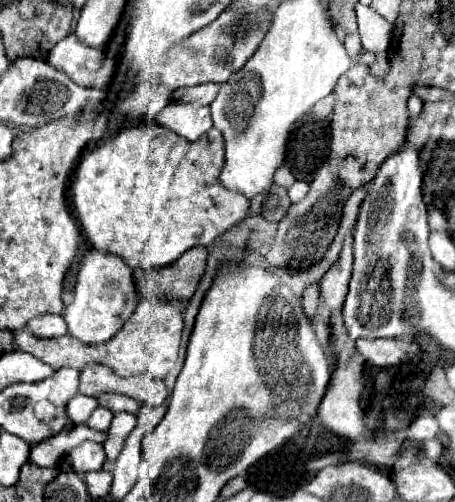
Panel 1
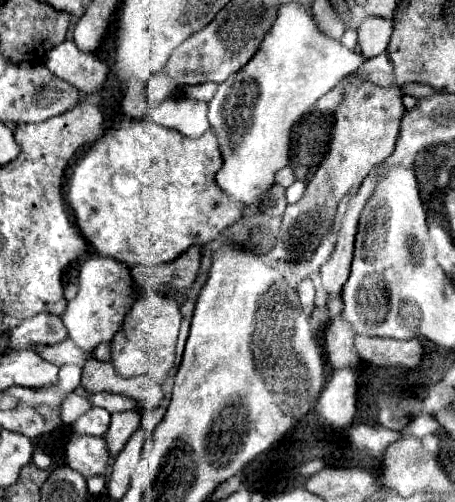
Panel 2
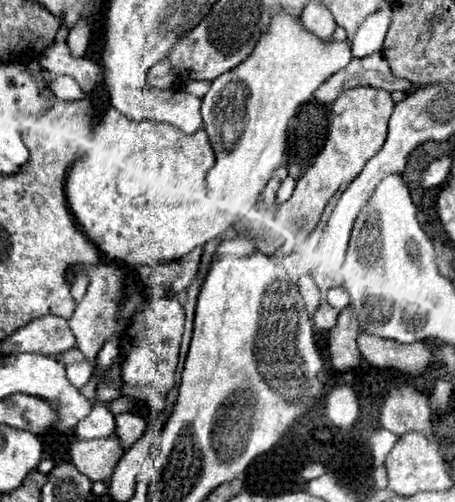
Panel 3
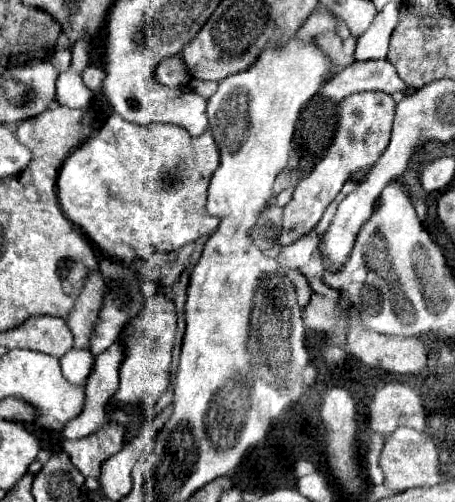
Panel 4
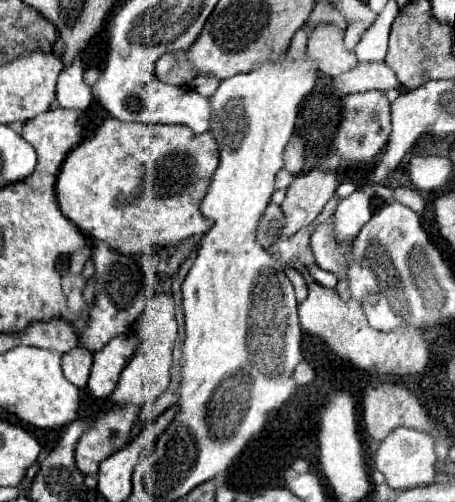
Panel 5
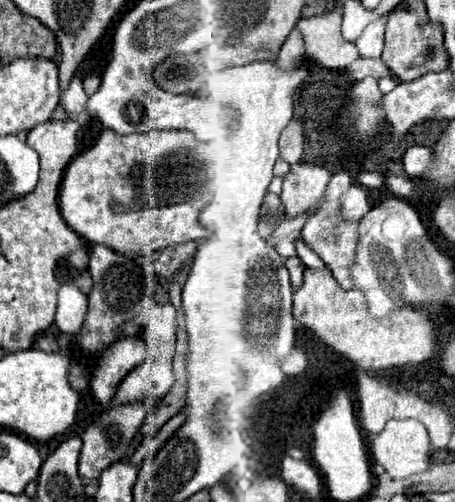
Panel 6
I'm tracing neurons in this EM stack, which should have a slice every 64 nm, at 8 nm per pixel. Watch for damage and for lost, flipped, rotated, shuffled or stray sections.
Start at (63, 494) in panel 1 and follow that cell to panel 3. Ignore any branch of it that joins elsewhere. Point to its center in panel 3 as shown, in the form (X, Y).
(67, 490)

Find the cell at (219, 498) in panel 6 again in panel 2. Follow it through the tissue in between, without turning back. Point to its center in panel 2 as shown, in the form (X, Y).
(240, 501)

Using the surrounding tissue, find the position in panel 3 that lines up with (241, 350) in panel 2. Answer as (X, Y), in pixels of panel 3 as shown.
(247, 353)

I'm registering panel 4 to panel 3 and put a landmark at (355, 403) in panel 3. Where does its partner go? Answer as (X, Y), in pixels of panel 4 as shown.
(349, 400)

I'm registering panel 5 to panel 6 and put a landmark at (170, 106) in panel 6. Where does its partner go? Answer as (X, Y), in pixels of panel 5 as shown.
(169, 97)

